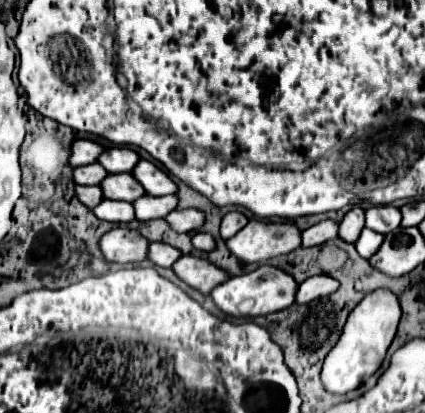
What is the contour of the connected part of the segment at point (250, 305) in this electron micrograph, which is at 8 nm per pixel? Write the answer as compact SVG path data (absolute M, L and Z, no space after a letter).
M260 266L258 270L242 276L232 276L224 284L216 286L210 296L214 304L228 316L236 318L256 318L256 316L266 316L270 312L284 310L294 304L294 292L298 284L294 282L292 276L282 272L280 268L274 266Z

